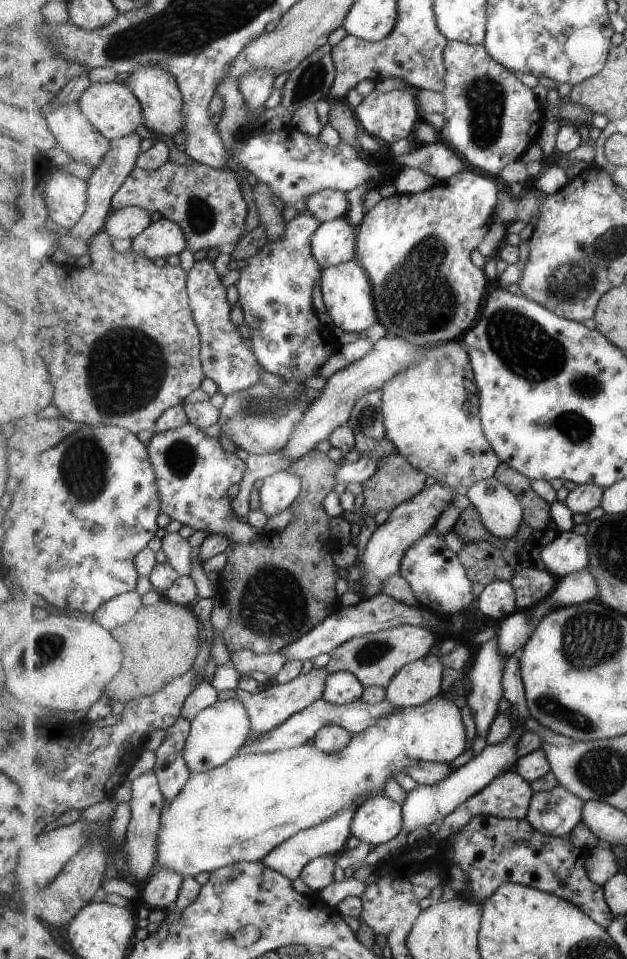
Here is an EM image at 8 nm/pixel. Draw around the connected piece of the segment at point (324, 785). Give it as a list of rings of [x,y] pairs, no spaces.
[[[443,693],[419,706],[401,707],[389,714],[388,717],[380,718],[373,726],[367,728],[366,731],[352,733],[351,742],[349,742],[344,750],[340,750],[339,752],[325,752],[317,748],[317,745],[314,743],[305,743],[284,751],[237,755],[235,758],[229,760],[228,763],[219,765],[213,770],[204,773],[194,773],[185,785],[185,788],[182,789],[181,794],[179,794],[170,805],[164,805],[162,810],[162,828],[159,831],[158,838],[156,869],[167,867],[175,872],[179,872],[179,874],[184,877],[194,877],[197,876],[197,874],[201,874],[201,872],[207,871],[212,873],[221,867],[226,867],[227,865],[241,861],[262,861],[274,848],[277,848],[277,845],[283,844],[288,838],[299,834],[299,832],[305,829],[319,826],[323,821],[332,819],[340,810],[353,804],[353,801],[356,801],[361,795],[385,788],[387,780],[395,778],[397,772],[404,772],[407,775],[406,770],[420,762],[451,764],[453,760],[457,760],[457,758],[461,756],[462,752],[467,750],[467,746],[469,746],[469,736],[467,736],[467,726],[465,726],[465,720],[463,720],[463,716],[461,716],[460,706],[457,706],[455,701],[448,699],[446,694]]]

